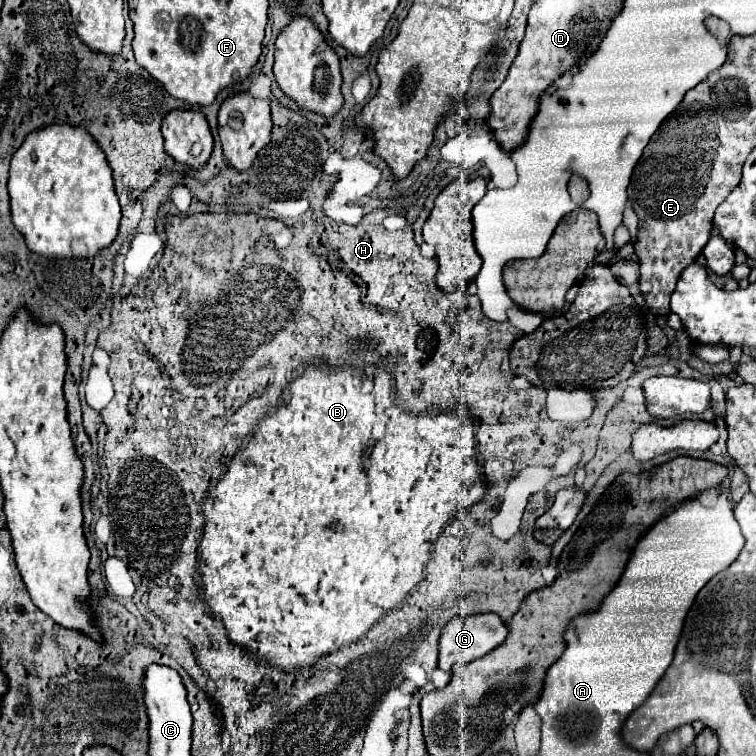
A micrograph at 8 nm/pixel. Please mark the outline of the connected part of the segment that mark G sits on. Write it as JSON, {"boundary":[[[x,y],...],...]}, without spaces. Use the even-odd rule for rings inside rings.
{"boundary":[[[476,614],[468,618],[454,618],[448,622],[440,636],[440,654],[438,654],[438,668],[450,672],[454,664],[466,664],[472,662],[496,646],[500,646],[508,636],[506,624],[500,620],[498,614]]]}

